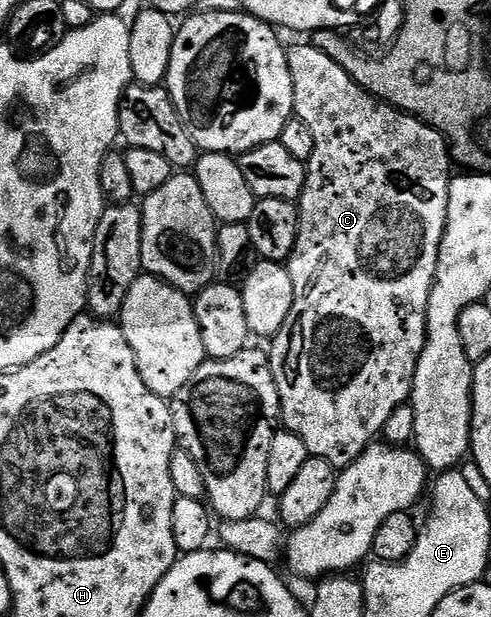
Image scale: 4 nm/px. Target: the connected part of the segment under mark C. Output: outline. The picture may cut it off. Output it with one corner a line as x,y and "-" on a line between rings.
313,44
294,47
291,45
287,49
286,59
294,81
294,112
297,118
304,120
312,128
314,155
308,163
304,192
298,206
296,244
288,259
294,299
288,320
269,343
270,367
276,380
276,388
280,392
281,425
300,436
300,440
304,440
304,448
308,448
310,457
328,460
328,464
335,468
345,468
354,463
377,439
374,437
389,424
390,417
397,412
398,406
405,407
410,400
416,364
426,343
426,313
430,307
430,293
434,287
436,264
448,216
448,188
452,177
450,143
440,131
428,123
421,122
419,118
405,114
402,110
394,109
381,98
360,88
360,84
356,84
356,80
352,80
352,76
348,76
348,72
340,68
336,60
317,50

